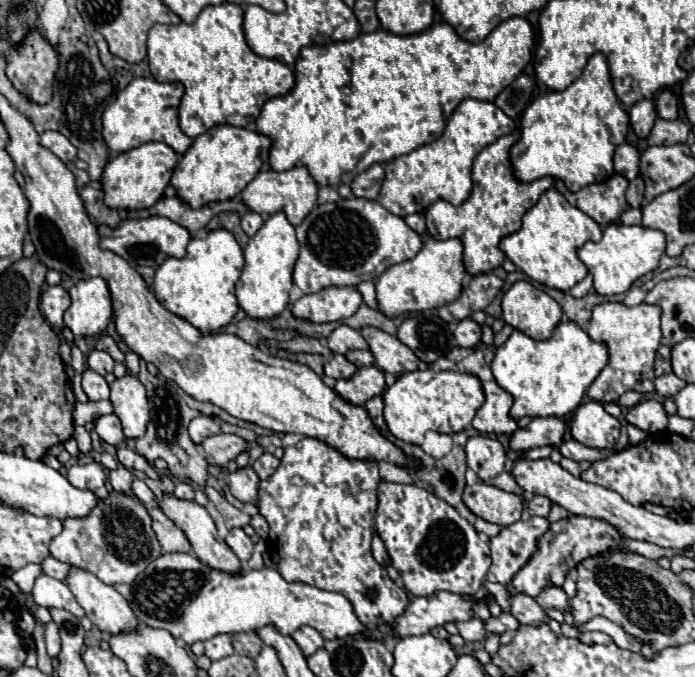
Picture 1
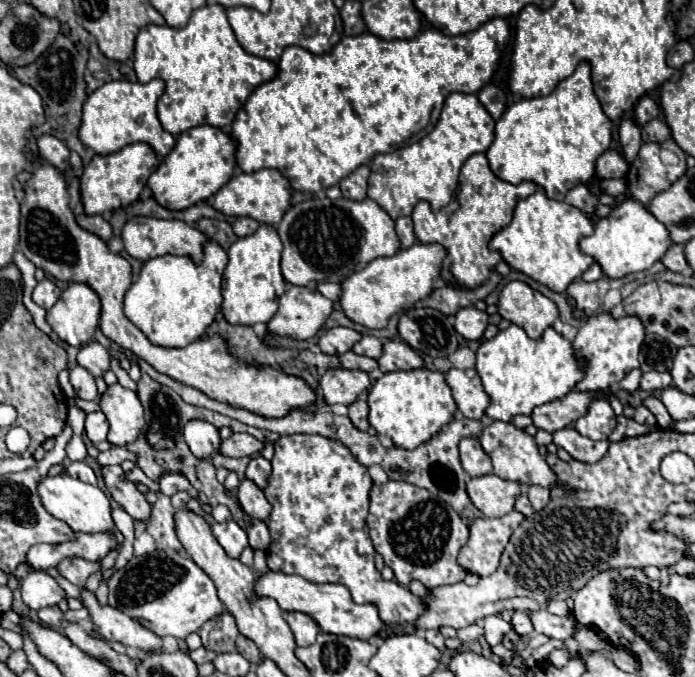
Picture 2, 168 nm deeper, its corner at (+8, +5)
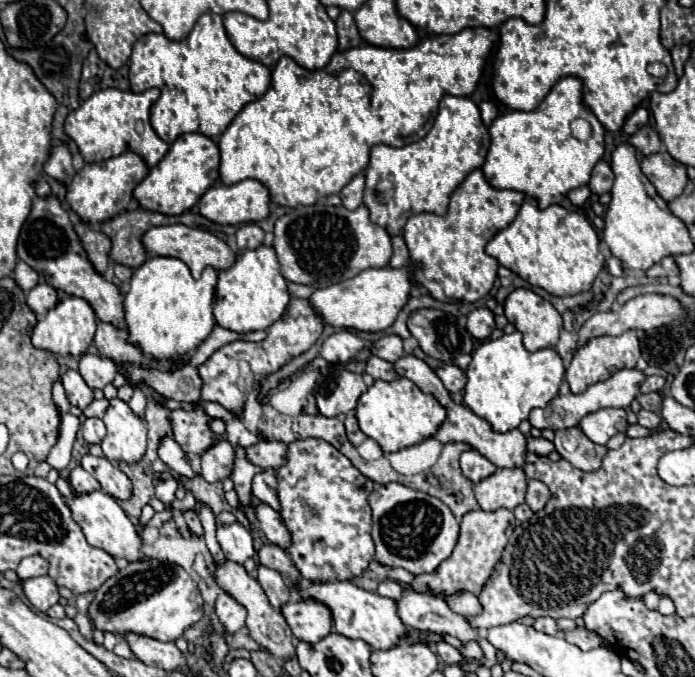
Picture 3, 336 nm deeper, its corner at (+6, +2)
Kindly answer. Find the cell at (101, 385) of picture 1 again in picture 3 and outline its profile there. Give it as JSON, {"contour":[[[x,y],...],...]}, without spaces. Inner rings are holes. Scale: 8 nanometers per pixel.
{"contour":[[[68,369],[62,377],[62,385],[66,389],[66,397],[70,401],[70,405],[78,407],[78,409],[86,409],[92,403],[92,389],[84,383],[82,375],[78,371]]]}

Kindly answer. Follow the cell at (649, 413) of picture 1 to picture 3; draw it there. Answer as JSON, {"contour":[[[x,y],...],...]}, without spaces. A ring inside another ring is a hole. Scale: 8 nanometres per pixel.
{"contour":[[[640,409],[640,413],[638,413],[638,423],[640,423],[642,427],[646,427],[646,429],[656,429],[656,427],[662,423],[662,419],[660,419],[660,415],[654,413],[654,411]]]}

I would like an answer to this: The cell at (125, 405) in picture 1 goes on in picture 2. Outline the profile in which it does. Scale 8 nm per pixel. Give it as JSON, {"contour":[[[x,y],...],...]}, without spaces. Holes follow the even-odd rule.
{"contour":[[[120,384],[108,386],[100,396],[100,408],[108,418],[108,440],[114,446],[126,446],[144,430],[144,408],[134,390]]]}

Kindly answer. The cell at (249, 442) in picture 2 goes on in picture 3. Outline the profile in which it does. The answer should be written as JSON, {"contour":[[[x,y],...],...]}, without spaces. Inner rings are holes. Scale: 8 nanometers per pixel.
{"contour":[[[262,439],[260,443],[252,445],[246,449],[248,461],[262,467],[262,469],[280,469],[282,461],[286,461],[286,443],[278,441],[266,441]]]}

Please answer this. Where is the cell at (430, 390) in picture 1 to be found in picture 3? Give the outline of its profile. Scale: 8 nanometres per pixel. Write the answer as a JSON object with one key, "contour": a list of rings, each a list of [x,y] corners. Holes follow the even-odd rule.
{"contour":[[[404,377],[398,381],[376,379],[374,385],[360,395],[356,419],[360,431],[366,437],[374,439],[382,447],[384,455],[388,455],[432,437],[436,429],[444,423],[446,409],[432,395],[424,395],[410,379]]]}

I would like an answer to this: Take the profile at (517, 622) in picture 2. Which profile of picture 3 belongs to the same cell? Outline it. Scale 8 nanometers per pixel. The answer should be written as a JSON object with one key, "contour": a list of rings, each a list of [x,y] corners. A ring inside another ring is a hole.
{"contour":[[[538,617],[536,623],[534,623],[534,629],[544,631],[548,635],[560,635],[560,629],[558,629],[556,619],[550,619],[550,617]]]}

